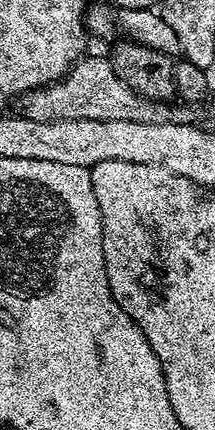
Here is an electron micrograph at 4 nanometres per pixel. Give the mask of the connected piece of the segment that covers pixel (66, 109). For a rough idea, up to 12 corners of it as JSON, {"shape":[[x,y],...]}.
{"shape":[[104,55],[19,97],[31,122],[95,118],[192,124],[194,109],[148,100]]}

